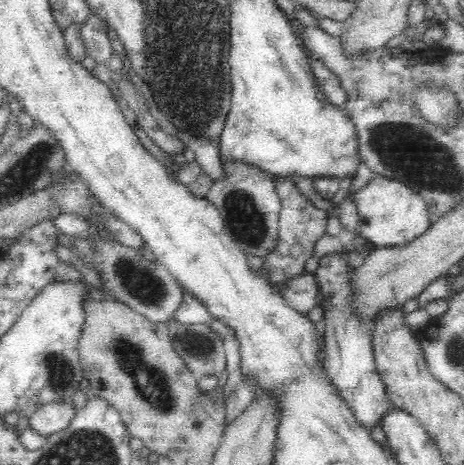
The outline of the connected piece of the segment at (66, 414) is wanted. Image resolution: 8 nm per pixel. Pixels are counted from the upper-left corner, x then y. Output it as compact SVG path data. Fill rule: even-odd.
M54 400L40 404L29 417L29 422L36 431L48 436L65 429L74 418L75 412L73 400Z

